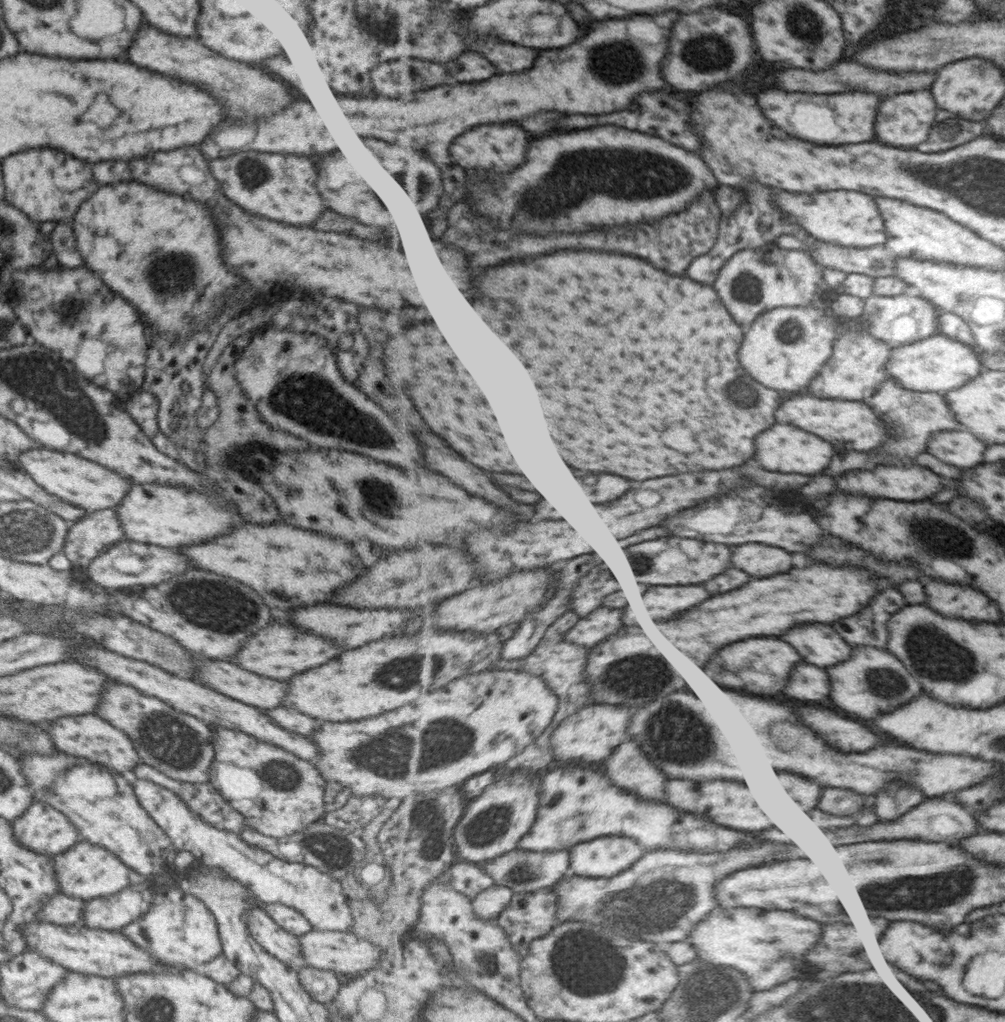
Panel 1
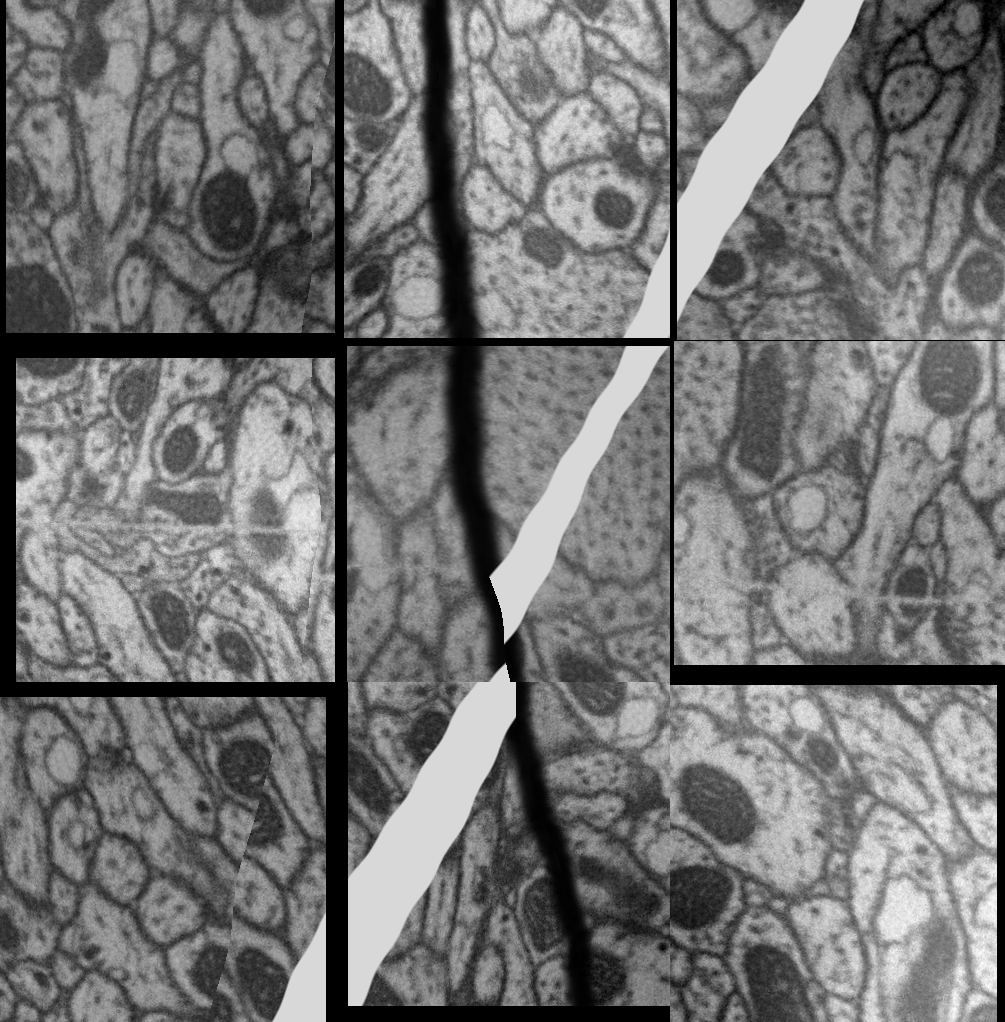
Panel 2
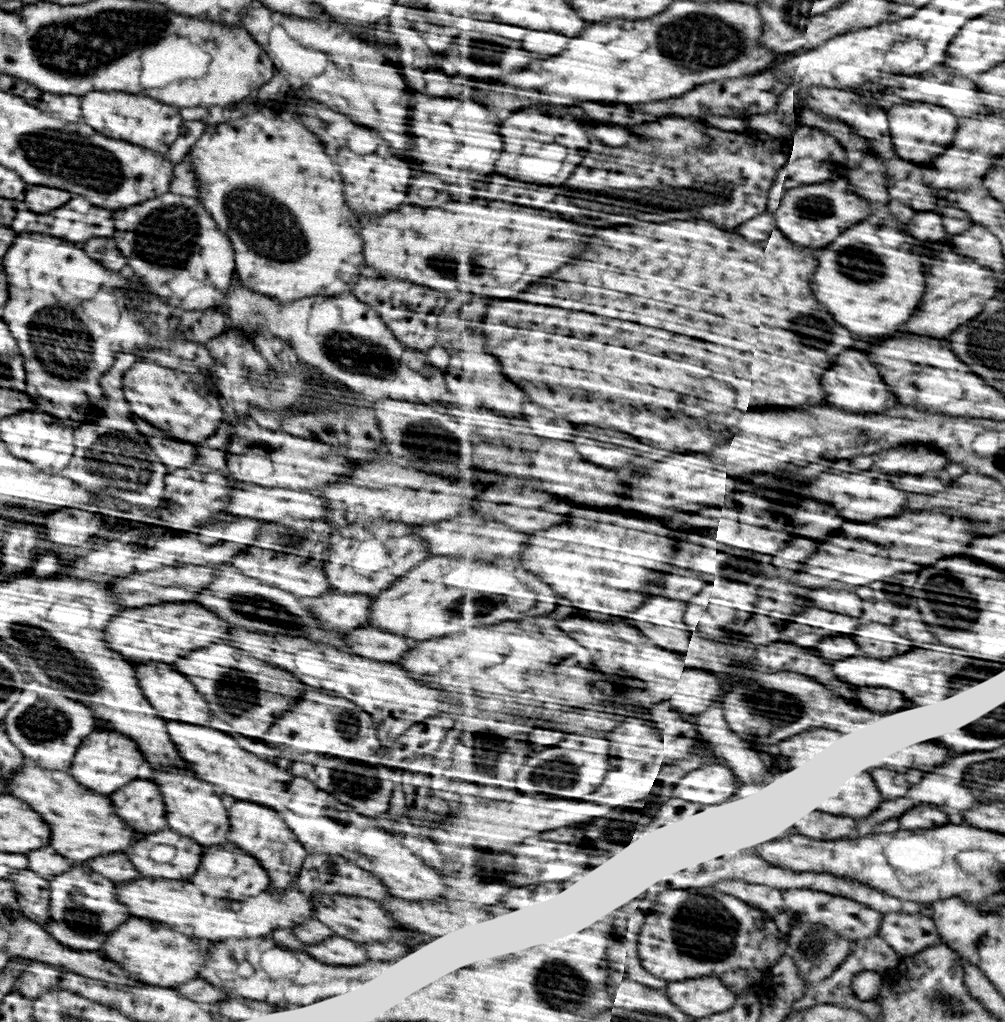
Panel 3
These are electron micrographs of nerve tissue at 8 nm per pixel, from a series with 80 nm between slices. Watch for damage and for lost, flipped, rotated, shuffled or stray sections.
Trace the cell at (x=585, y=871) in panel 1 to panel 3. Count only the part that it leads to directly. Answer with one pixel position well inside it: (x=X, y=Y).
(x=714, y=784)

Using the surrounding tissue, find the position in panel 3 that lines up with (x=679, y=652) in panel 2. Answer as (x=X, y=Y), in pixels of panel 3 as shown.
(x=393, y=272)

